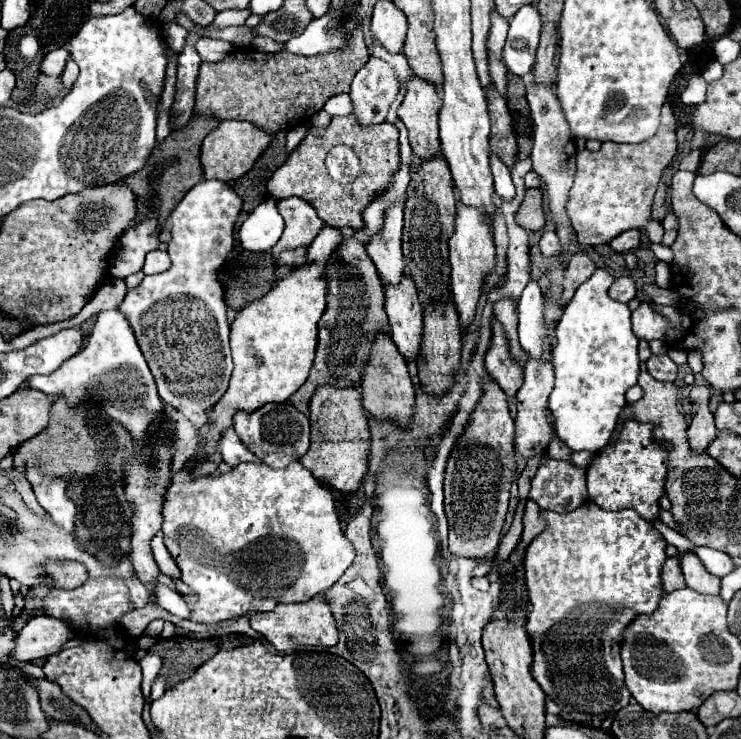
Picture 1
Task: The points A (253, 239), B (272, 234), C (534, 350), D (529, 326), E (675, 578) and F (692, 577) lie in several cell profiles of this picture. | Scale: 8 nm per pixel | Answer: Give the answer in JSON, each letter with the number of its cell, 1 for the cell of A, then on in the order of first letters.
{"A":1,"B":1,"C":2,"D":2,"E":3,"F":4}

